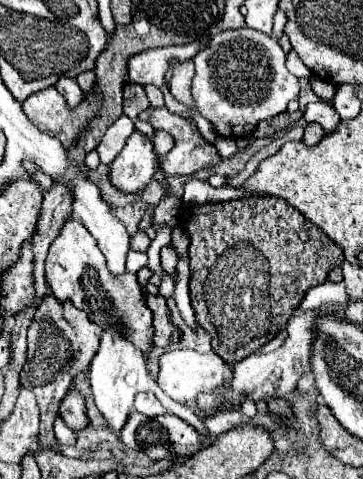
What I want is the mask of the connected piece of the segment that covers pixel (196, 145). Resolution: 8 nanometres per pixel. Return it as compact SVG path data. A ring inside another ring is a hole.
M153 108L149 112L149 124L155 130L167 130L175 140L175 148L161 162L165 176L191 176L201 168L215 166L221 156L213 144L207 144L195 124L171 114L167 108Z

